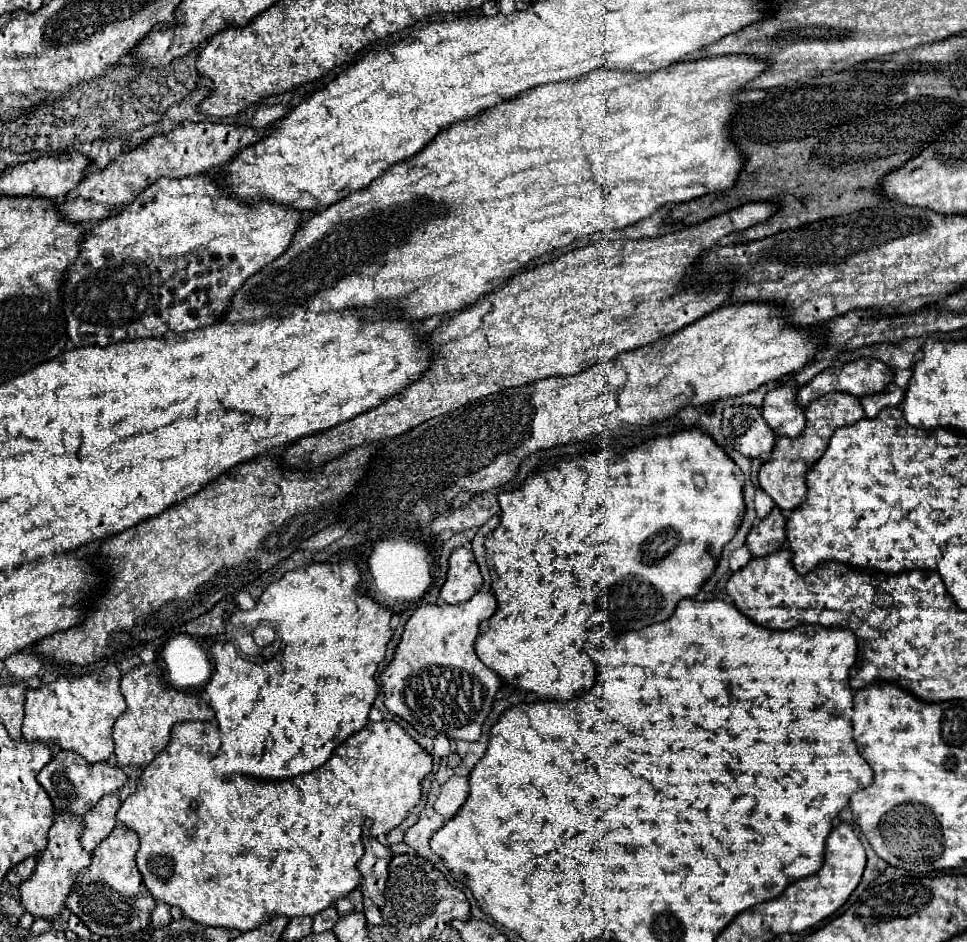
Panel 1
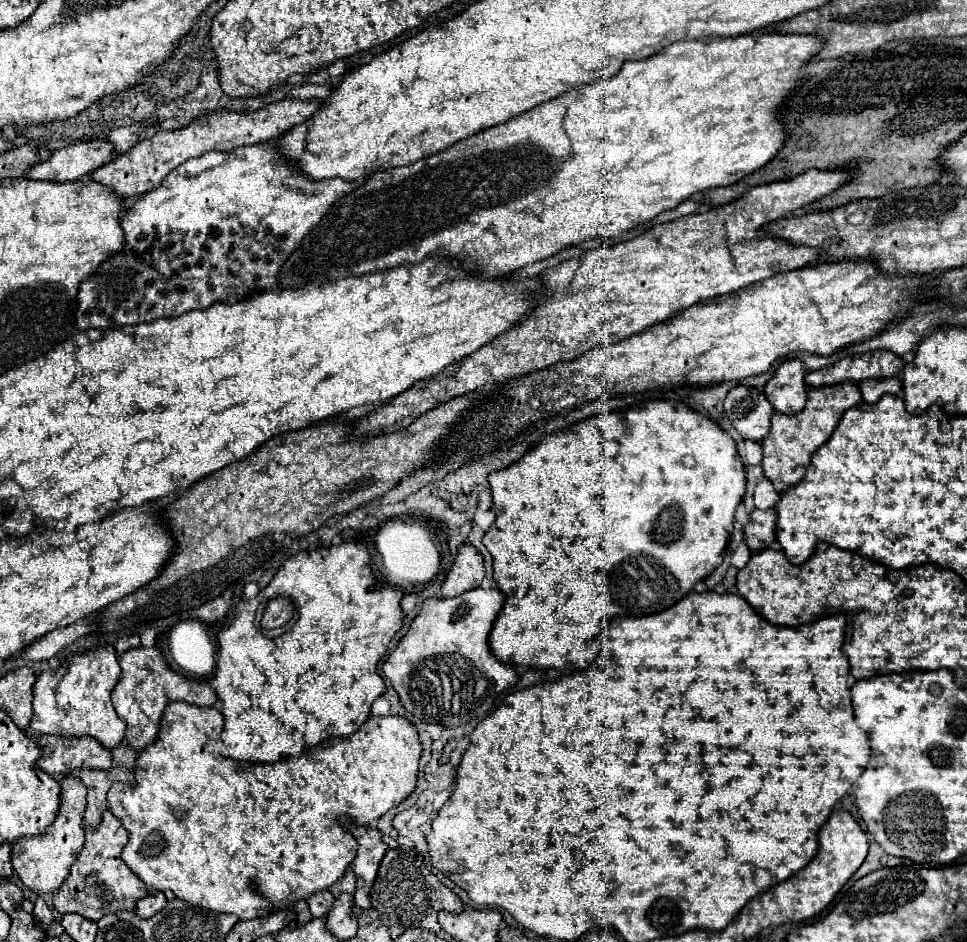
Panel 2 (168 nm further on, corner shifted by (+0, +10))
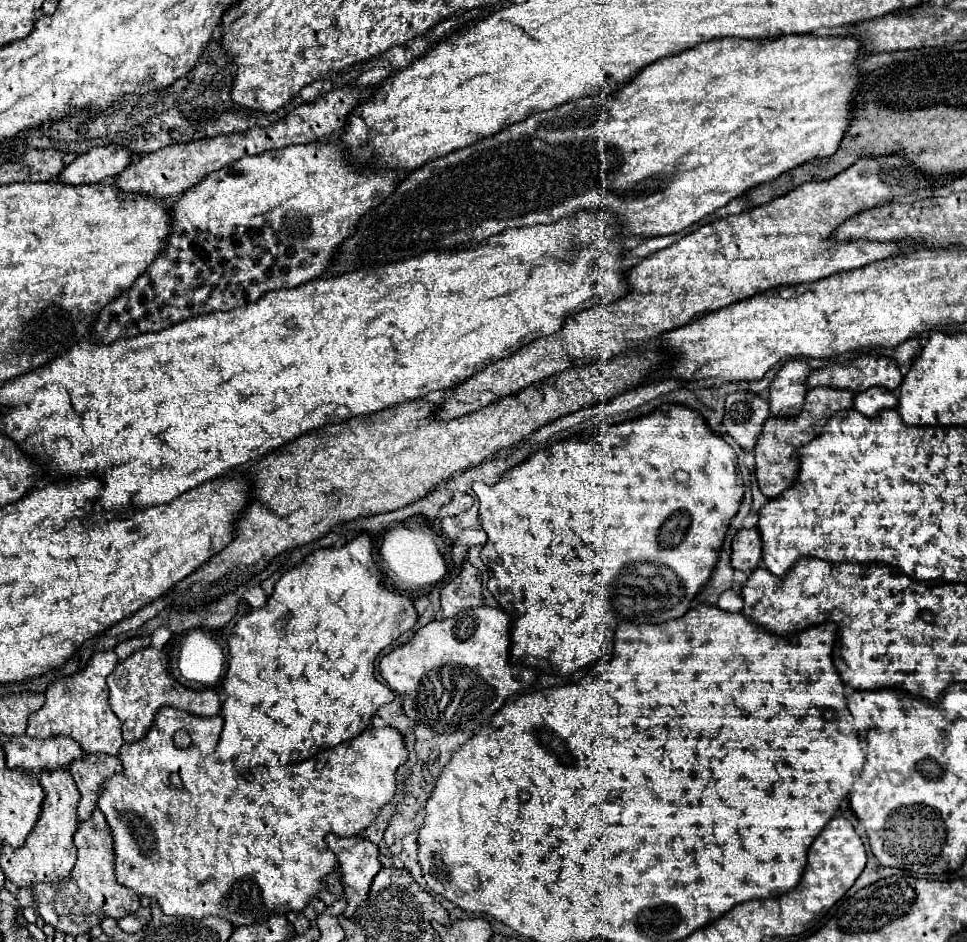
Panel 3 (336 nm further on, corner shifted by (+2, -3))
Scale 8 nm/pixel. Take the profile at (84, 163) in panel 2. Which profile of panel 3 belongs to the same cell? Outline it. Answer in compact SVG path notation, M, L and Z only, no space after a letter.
M102 146L92 148L86 154L80 154L74 162L70 162L62 174L58 174L58 182L62 184L96 184L118 176L132 160L132 152L122 146Z

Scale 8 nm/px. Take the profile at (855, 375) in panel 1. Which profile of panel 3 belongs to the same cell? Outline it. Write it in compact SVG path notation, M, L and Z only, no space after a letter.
M858 356L845 364L830 363L822 370L814 370L806 386L830 386L852 390L854 394L872 386L884 386L896 390L902 384L898 364L888 356Z

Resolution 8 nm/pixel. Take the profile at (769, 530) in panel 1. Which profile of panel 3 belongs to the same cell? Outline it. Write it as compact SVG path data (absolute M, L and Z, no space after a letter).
M742 528L732 540L732 566L750 574L760 566L762 560L762 540L756 528Z

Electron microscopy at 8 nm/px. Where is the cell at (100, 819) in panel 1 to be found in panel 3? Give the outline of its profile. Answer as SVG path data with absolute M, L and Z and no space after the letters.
M88 754L82 760L70 764L74 782L82 794L78 804L78 818L84 822L94 812L98 798L104 790L104 782L116 774L122 774L122 762L118 756L108 754Z

